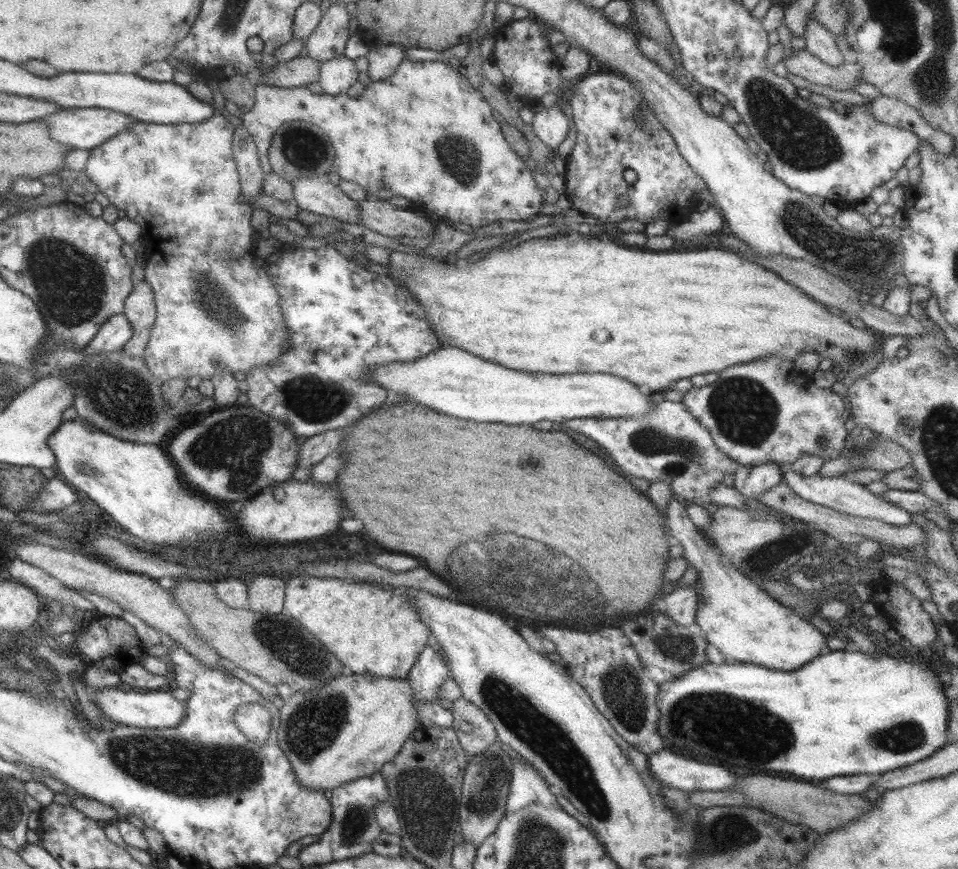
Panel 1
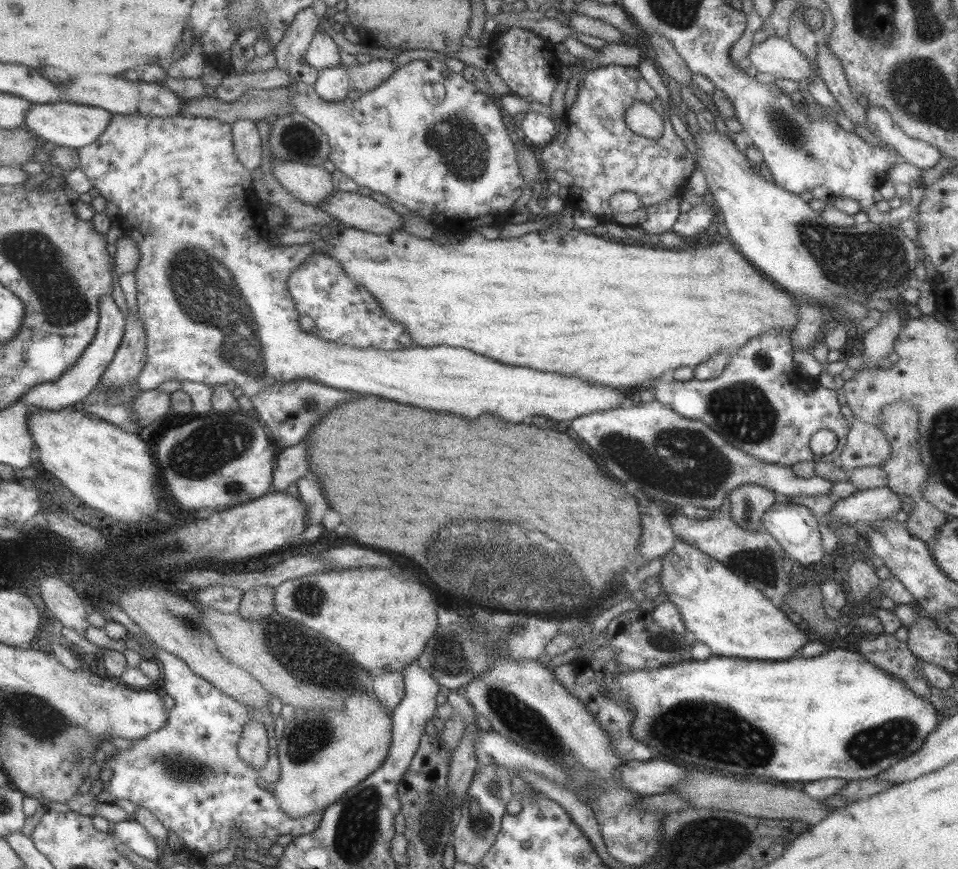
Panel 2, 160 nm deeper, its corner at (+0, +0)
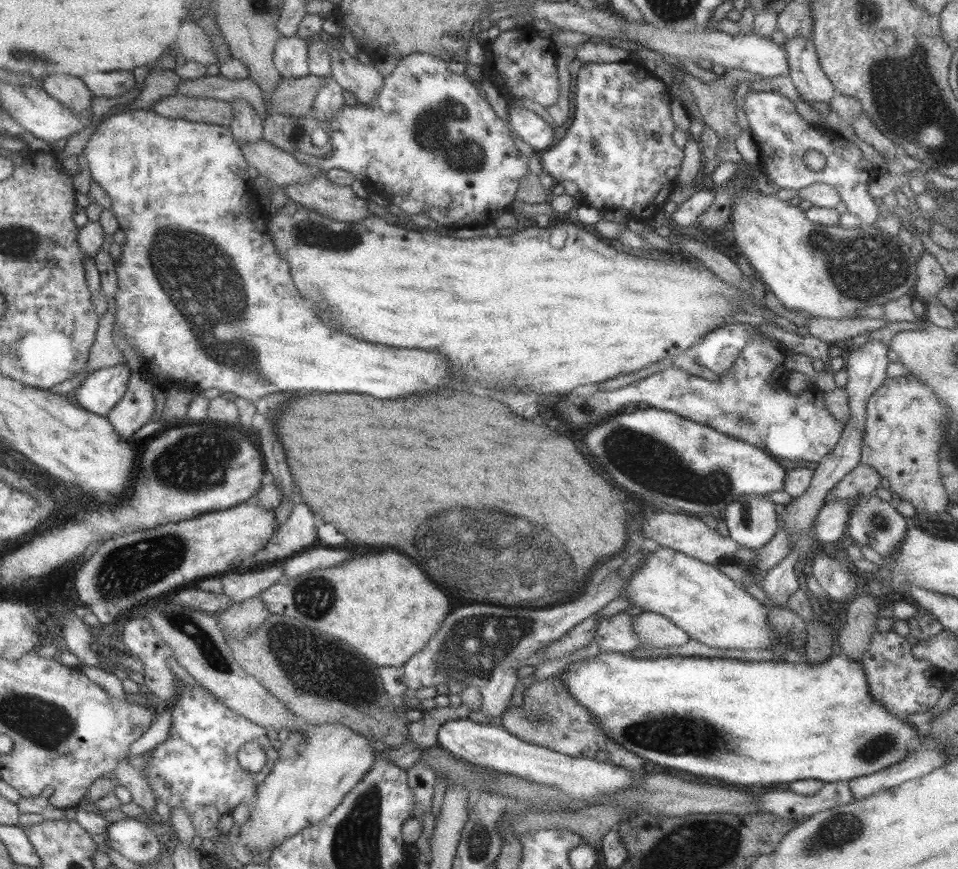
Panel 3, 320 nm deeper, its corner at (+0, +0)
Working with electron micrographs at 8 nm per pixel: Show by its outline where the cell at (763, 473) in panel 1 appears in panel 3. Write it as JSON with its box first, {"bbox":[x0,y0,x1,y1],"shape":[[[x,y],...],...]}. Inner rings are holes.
{"bbox":[719,495,780,550],"shape":[[[740,495],[719,515],[728,528],[728,536],[750,550],[761,548],[780,526],[775,504],[762,496]]]}

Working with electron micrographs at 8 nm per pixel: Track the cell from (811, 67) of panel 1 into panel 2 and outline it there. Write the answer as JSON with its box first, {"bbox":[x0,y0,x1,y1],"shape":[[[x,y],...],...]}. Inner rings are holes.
{"bbox":[747,36,814,82],"shape":[[[774,36],[763,37],[759,43],[752,44],[747,52],[751,68],[758,73],[771,74],[777,78],[787,78],[793,82],[812,77],[814,68],[788,39]]]}

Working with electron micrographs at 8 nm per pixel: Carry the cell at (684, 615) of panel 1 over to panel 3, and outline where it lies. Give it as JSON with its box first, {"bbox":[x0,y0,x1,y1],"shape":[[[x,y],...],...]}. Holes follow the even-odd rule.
{"bbox":[630,611,688,648],"shape":[[[642,611],[632,618],[630,625],[641,643],[640,648],[681,646],[688,640],[684,630],[657,613]]]}

